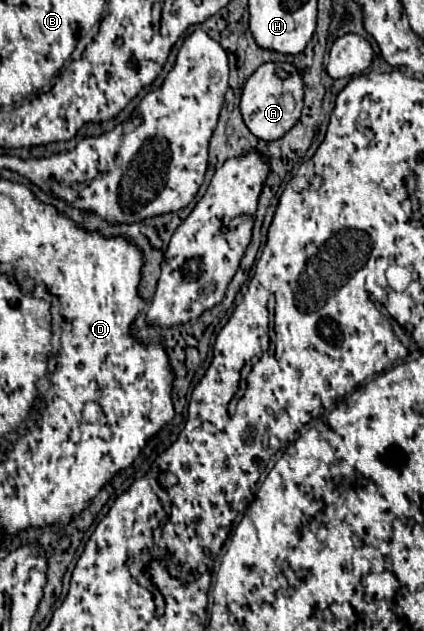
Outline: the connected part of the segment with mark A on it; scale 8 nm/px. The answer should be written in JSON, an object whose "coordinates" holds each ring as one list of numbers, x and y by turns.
{"coordinates":[[275,62,259,66,243,86,239,108,245,126,259,140,273,142,285,136,297,124,303,110,303,80,297,68,293,64,275,64]]}

